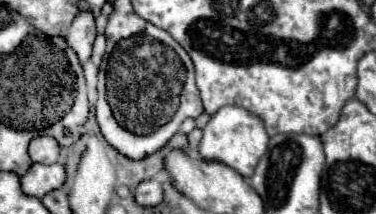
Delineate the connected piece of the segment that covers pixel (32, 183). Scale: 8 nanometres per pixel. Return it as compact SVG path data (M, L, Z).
M32 164L30 170L22 176L22 190L28 196L42 198L48 192L60 188L66 180L66 172L62 164Z

